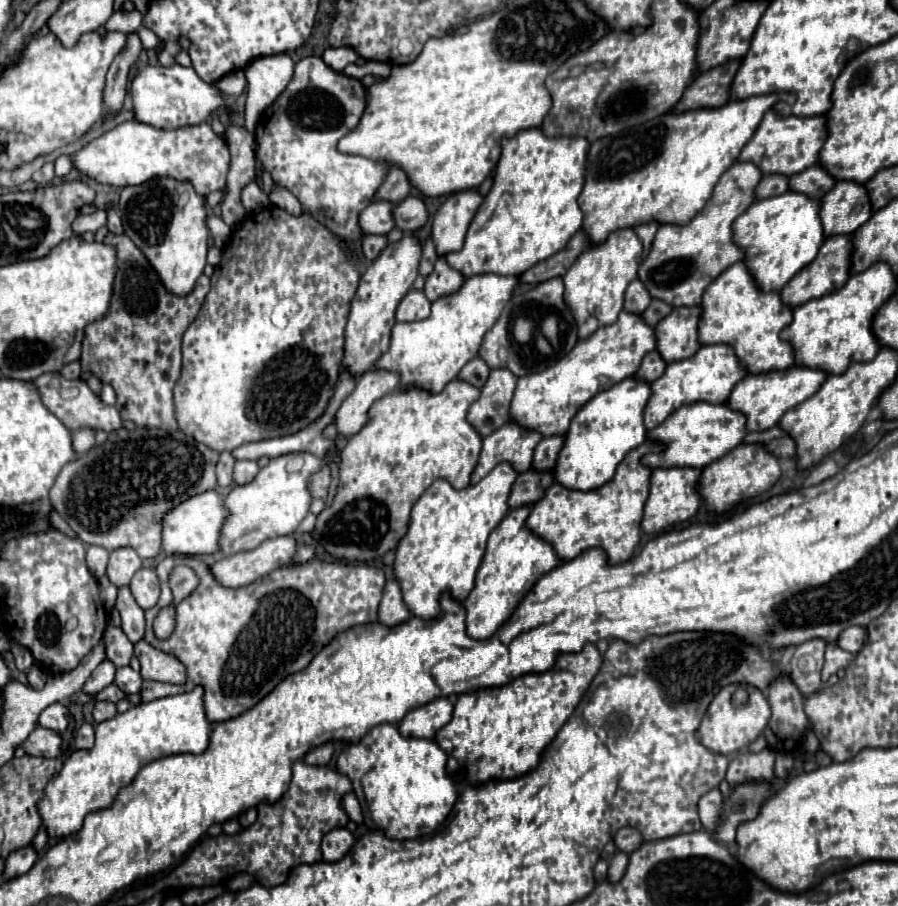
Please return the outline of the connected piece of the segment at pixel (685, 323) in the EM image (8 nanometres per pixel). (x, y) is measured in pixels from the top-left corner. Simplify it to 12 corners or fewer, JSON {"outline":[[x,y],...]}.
{"outline":[[700,306],[674,308],[656,326],[664,362],[686,360],[700,348]]}

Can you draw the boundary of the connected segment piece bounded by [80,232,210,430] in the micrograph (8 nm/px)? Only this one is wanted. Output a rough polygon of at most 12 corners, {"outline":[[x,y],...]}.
{"outline":[[126,234],[82,370],[136,426],[178,430],[182,334],[210,278],[170,294]]}

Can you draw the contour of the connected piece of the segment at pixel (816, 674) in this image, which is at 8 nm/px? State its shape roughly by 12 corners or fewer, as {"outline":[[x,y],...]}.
{"outline":[[824,640],[800,644],[790,676],[802,696],[822,688]]}

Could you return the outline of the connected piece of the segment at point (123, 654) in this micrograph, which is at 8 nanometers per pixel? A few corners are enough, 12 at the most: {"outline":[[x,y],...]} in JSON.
{"outline":[[120,626],[104,632],[106,658],[126,666],[134,654]]}

